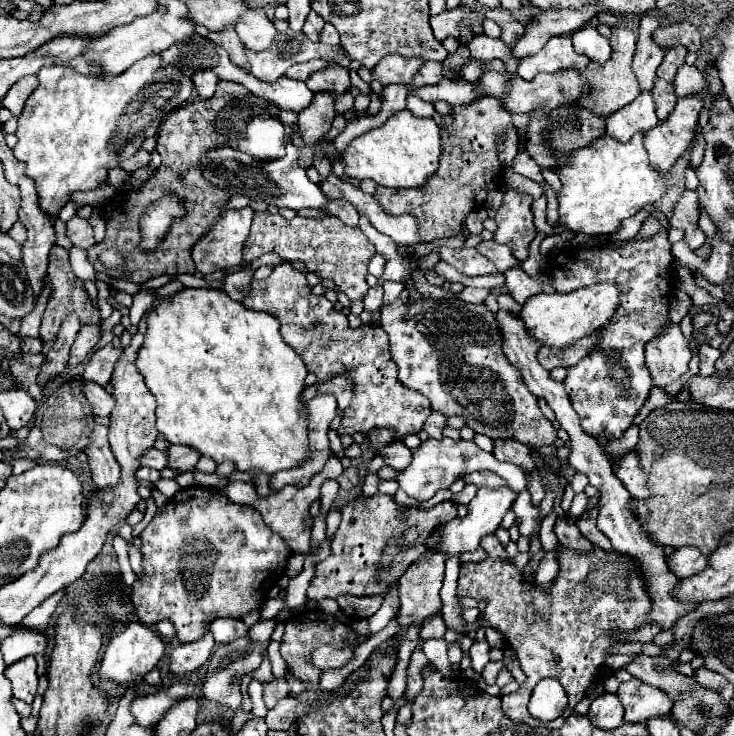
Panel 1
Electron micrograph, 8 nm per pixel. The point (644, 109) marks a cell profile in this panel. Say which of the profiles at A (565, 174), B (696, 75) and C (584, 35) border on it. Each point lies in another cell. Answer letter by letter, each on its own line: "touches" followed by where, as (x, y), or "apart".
A: touches (620, 140)
B: apart
C: apart

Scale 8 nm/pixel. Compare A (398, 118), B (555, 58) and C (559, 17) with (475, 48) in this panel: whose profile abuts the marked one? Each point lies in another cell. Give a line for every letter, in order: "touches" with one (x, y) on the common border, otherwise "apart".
A: apart
B: touches (517, 67)
C: touches (513, 53)

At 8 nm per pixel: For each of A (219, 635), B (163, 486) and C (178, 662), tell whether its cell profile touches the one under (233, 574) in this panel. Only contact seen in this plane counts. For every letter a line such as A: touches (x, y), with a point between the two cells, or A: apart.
A: touches (228, 617)
B: touches (174, 494)
C: touches (196, 640)

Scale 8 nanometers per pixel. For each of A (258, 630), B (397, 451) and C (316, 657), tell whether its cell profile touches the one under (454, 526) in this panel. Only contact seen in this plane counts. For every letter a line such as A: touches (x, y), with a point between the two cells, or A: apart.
A: apart
B: apart
C: apart

